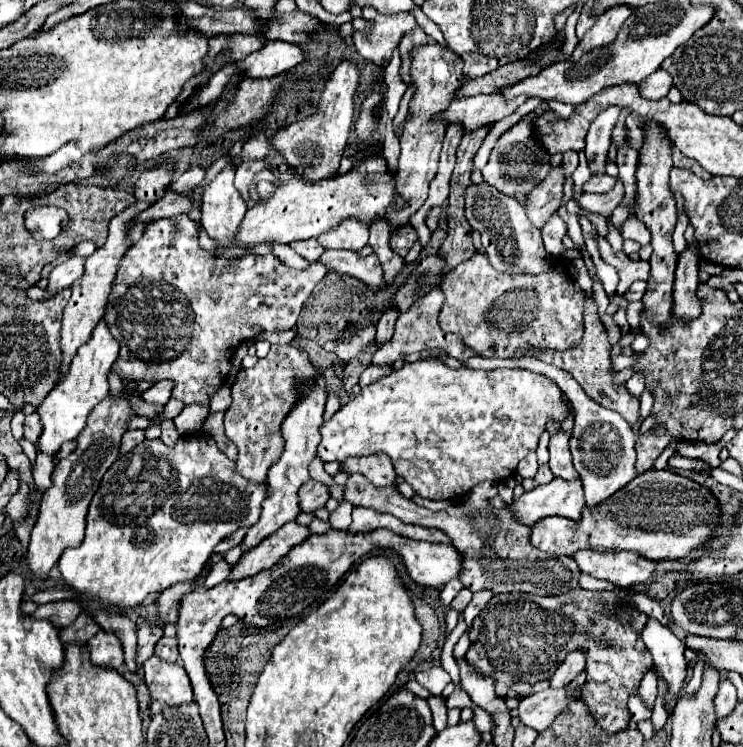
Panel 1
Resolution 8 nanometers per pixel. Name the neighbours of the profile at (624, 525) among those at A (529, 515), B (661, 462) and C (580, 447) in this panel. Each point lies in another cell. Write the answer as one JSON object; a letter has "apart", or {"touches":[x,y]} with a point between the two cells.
{"A":{"touches":[561,516]},"B":{"touches":[659,469]},"C":{"touches":[613,493]}}

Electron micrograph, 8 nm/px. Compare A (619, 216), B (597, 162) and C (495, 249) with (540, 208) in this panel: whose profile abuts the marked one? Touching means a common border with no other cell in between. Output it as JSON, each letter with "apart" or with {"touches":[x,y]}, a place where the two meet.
{"A":"apart","B":"apart","C":{"touches":[528,217]}}

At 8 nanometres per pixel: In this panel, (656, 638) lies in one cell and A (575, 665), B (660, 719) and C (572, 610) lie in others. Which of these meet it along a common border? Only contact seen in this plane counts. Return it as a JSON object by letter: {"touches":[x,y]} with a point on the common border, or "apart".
{"A":"apart","B":{"touches":[664,695]},"C":{"touches":[646,646]}}

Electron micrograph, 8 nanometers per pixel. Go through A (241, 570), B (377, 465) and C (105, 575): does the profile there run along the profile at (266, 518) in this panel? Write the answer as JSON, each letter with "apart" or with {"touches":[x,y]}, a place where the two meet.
{"A":{"touches":[269,535]},"B":"apart","C":{"touches":[262,505]}}

